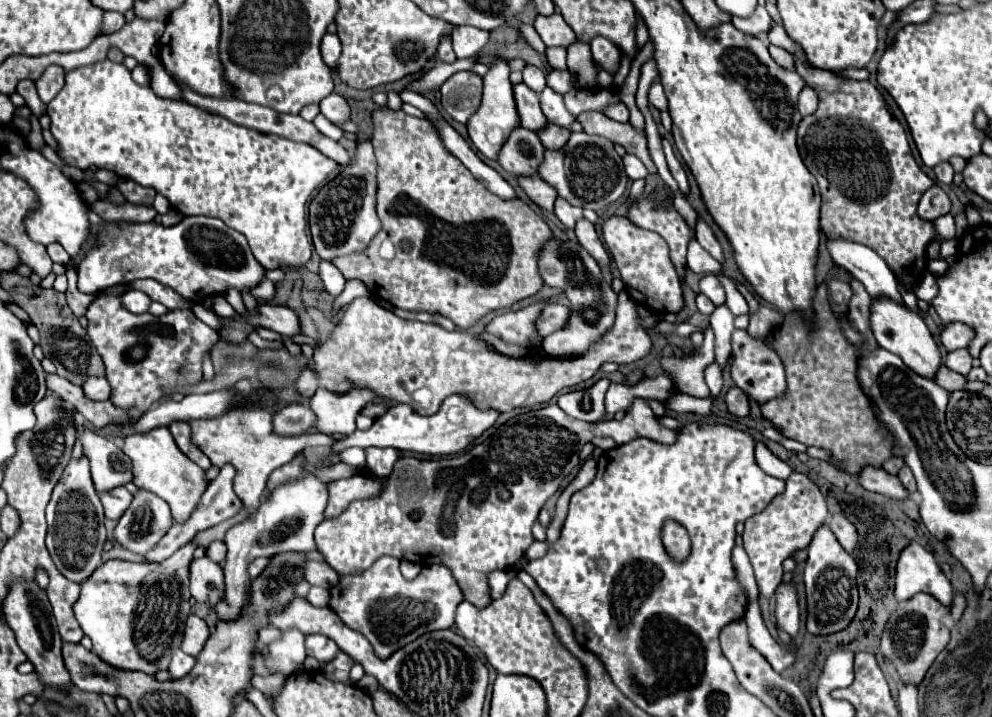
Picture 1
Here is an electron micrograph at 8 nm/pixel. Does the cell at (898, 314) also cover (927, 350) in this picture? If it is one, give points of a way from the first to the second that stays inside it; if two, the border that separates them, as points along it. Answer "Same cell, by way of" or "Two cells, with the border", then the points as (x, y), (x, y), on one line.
Same cell, by way of (924, 350)

